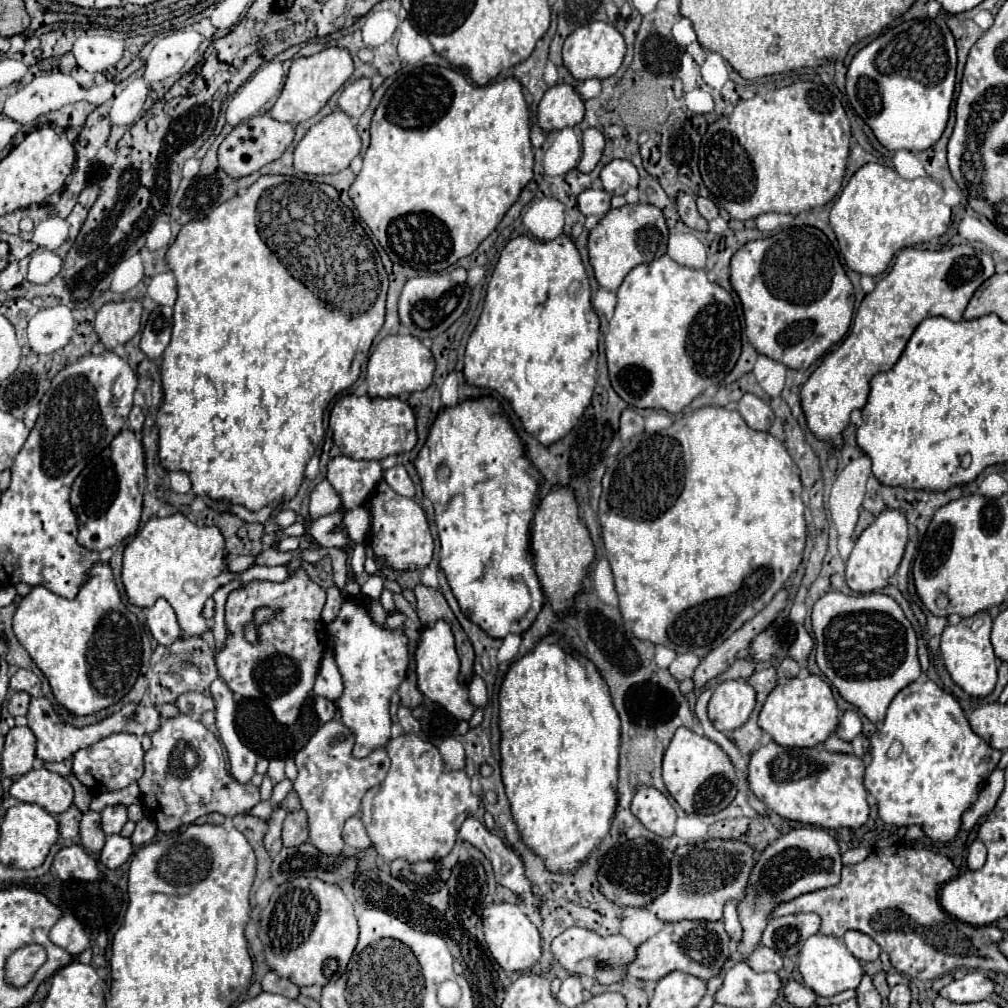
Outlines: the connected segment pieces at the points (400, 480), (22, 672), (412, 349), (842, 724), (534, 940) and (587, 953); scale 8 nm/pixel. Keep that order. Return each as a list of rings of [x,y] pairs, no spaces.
[[[403,465],[393,467],[393,469],[387,469],[387,471],[385,471],[385,481],[387,481],[389,487],[393,487],[399,495],[405,495],[405,497],[413,497],[413,495],[415,495],[413,481],[411,481],[411,477],[407,475],[407,471],[405,471]]]
[[[17,669],[17,673],[11,677],[9,681],[9,687],[13,691],[25,691],[29,695],[37,695],[41,691],[41,683],[39,679],[35,677],[33,671],[29,669]]]
[[[387,335],[377,343],[367,365],[367,385],[371,397],[399,397],[401,393],[423,391],[431,385],[435,359],[431,351],[413,335]]]
[[[853,709],[845,711],[841,715],[841,719],[839,719],[835,735],[839,735],[843,741],[851,741],[859,733],[861,733],[861,719],[859,719],[859,715]]]
[[[505,901],[503,903],[491,903],[483,909],[481,921],[483,921],[483,933],[485,933],[487,947],[489,947],[491,955],[495,957],[495,961],[507,973],[529,969],[529,967],[533,967],[533,963],[539,961],[539,957],[541,957],[539,931],[529,921],[529,917],[521,911],[521,907],[517,903],[505,903]]]
[[[569,927],[563,933],[559,933],[551,941],[551,953],[557,963],[561,963],[571,975],[587,975],[591,979],[597,979],[601,985],[617,983],[625,979],[625,967],[635,957],[635,947],[629,943],[623,935],[611,935],[611,937],[599,937],[593,931]]]

